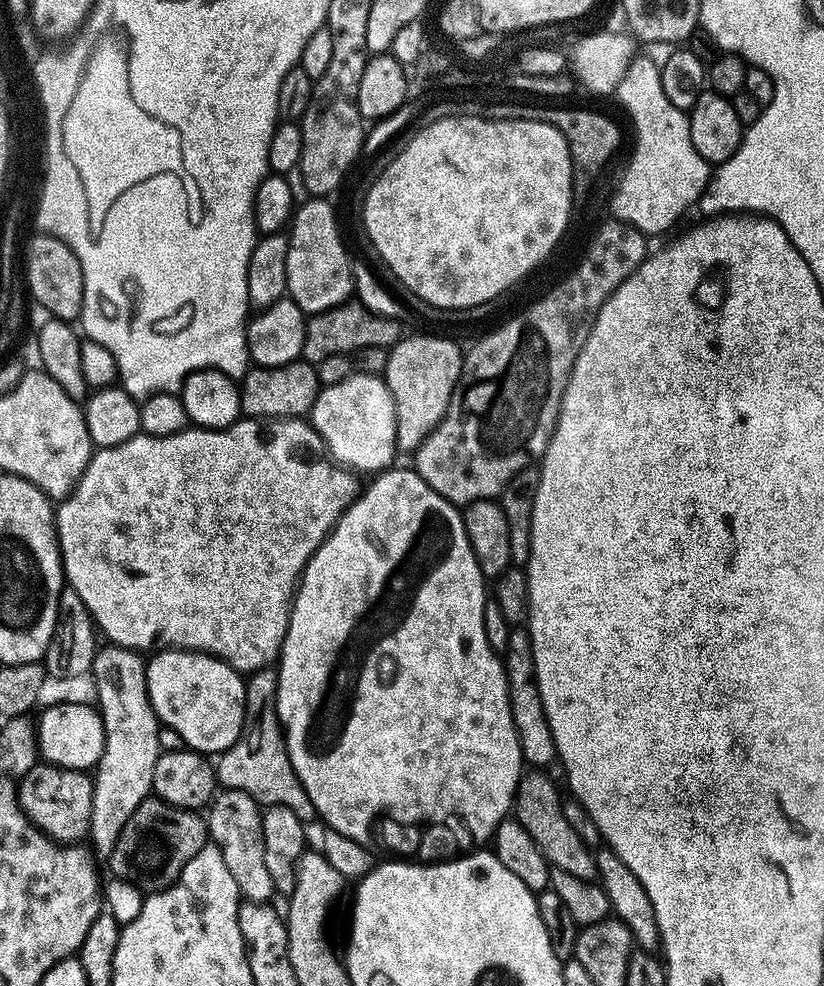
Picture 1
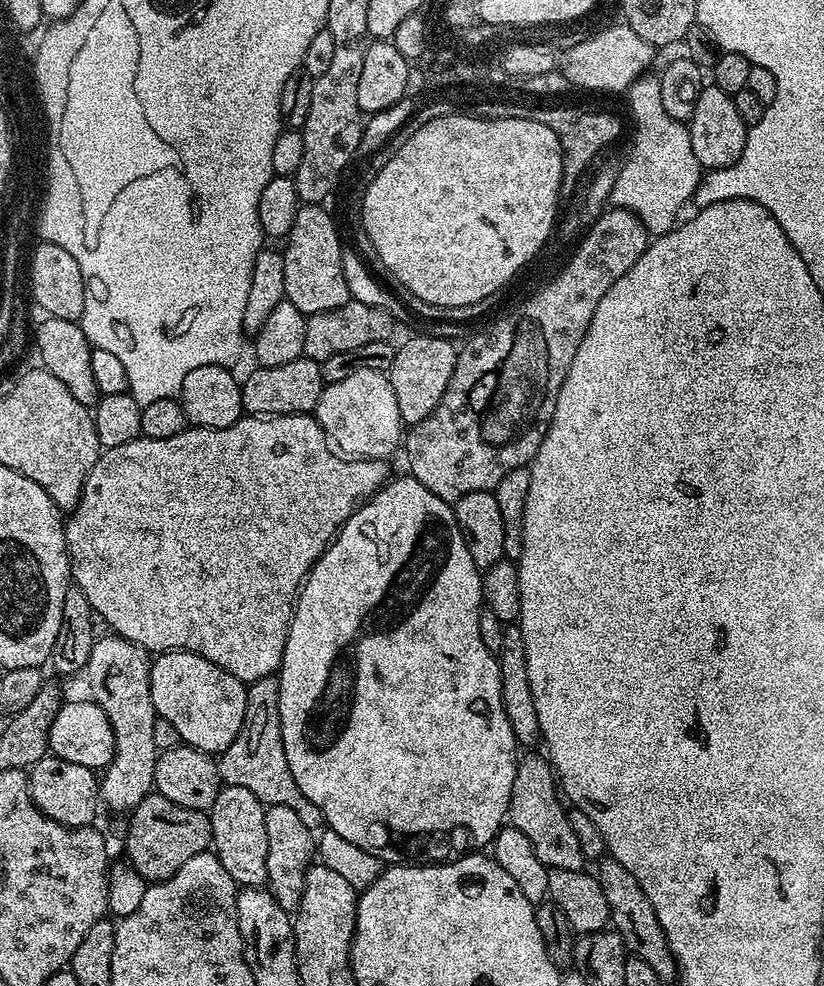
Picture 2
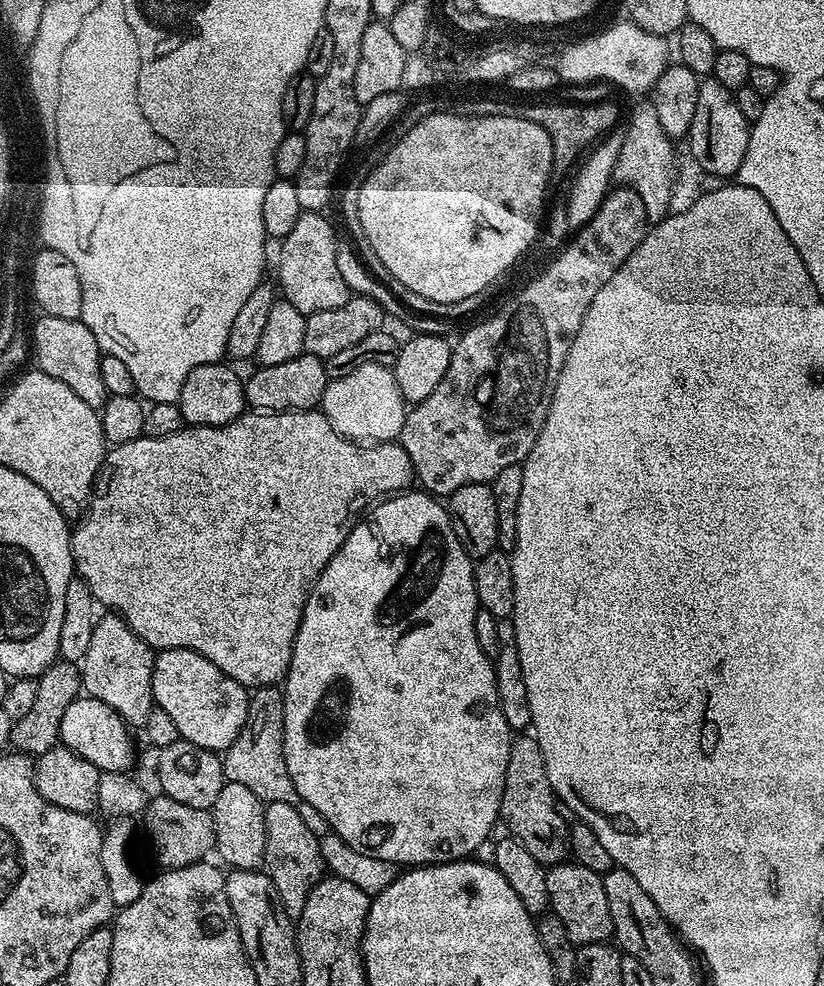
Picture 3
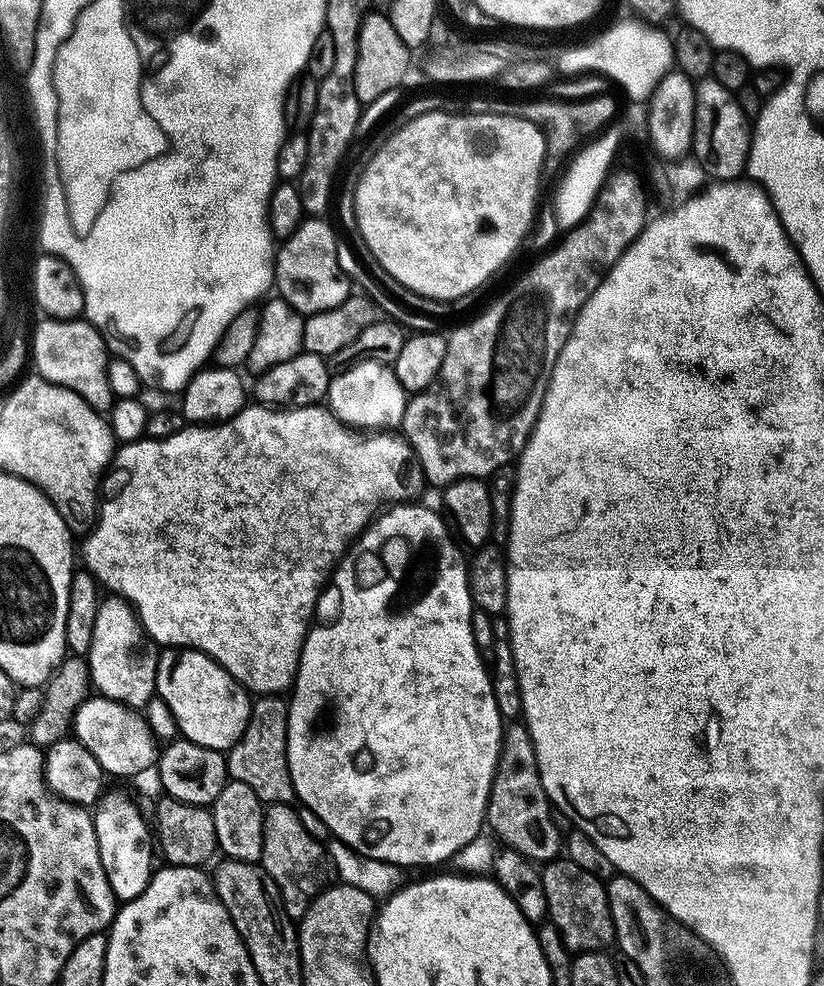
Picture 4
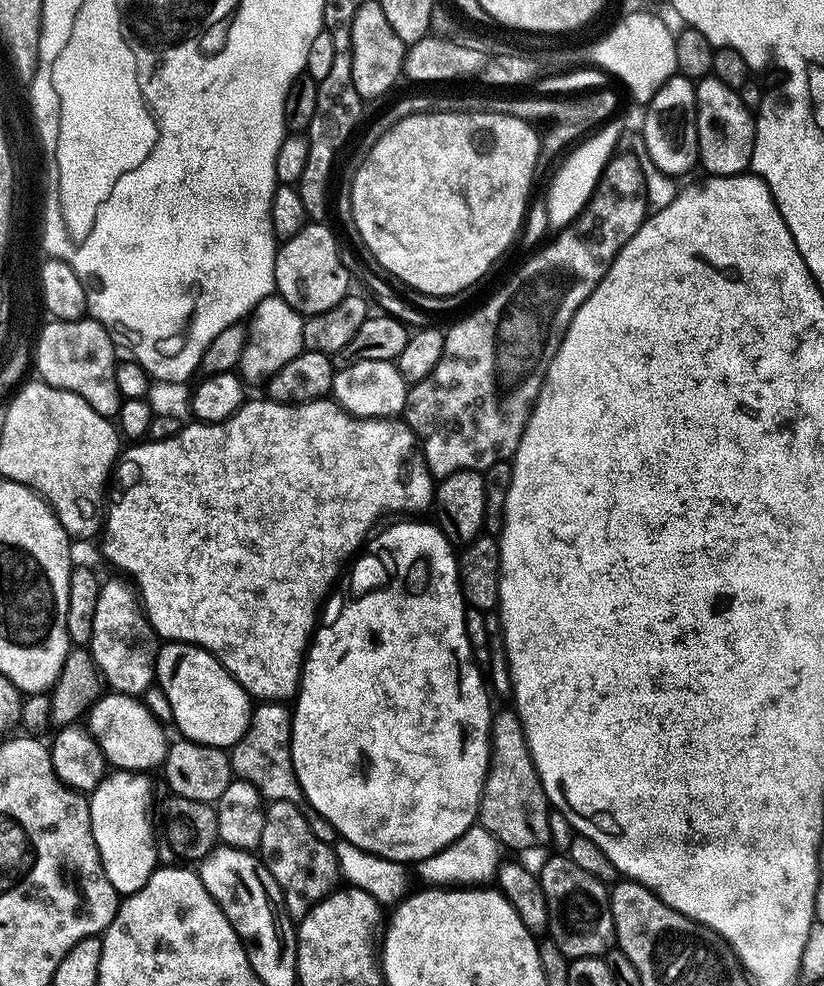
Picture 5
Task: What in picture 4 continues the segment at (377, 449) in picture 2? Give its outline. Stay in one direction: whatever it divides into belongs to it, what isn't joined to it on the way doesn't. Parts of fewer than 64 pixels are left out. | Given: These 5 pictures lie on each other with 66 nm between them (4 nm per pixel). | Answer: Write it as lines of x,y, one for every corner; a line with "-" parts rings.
362,362
333,375
326,404
339,420
357,430
392,430
402,422
408,396
389,365

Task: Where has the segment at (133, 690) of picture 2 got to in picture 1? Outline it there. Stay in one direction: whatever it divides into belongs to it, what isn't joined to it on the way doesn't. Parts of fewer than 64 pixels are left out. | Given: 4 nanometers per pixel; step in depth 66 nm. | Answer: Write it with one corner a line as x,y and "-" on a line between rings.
104,647
97,651
90,673
90,680
96,683
97,701
95,700
95,703
98,705
98,711
104,723
104,753
100,756
100,761
96,763
92,781
94,806
90,829
90,841
92,840
93,844
91,847
95,855
100,858
111,856
114,842
118,842
118,834
122,834
122,826
130,822
130,814
134,814
134,810
138,810
140,803
153,795
154,762
158,762
162,751
158,742
158,730
162,725
157,720
156,711
148,697
145,657
140,657
143,655
139,651
130,648

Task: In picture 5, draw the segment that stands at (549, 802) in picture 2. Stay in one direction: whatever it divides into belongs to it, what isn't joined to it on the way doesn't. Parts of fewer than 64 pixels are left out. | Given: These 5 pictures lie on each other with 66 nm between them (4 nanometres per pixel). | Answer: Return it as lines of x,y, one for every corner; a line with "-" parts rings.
497,711
492,718
488,773
484,779
484,789
480,799
479,827
486,829
505,849
540,848
552,836
552,824
548,821
548,812
550,813
550,805
542,782
538,778
538,770
532,761
522,722
517,718
515,711

